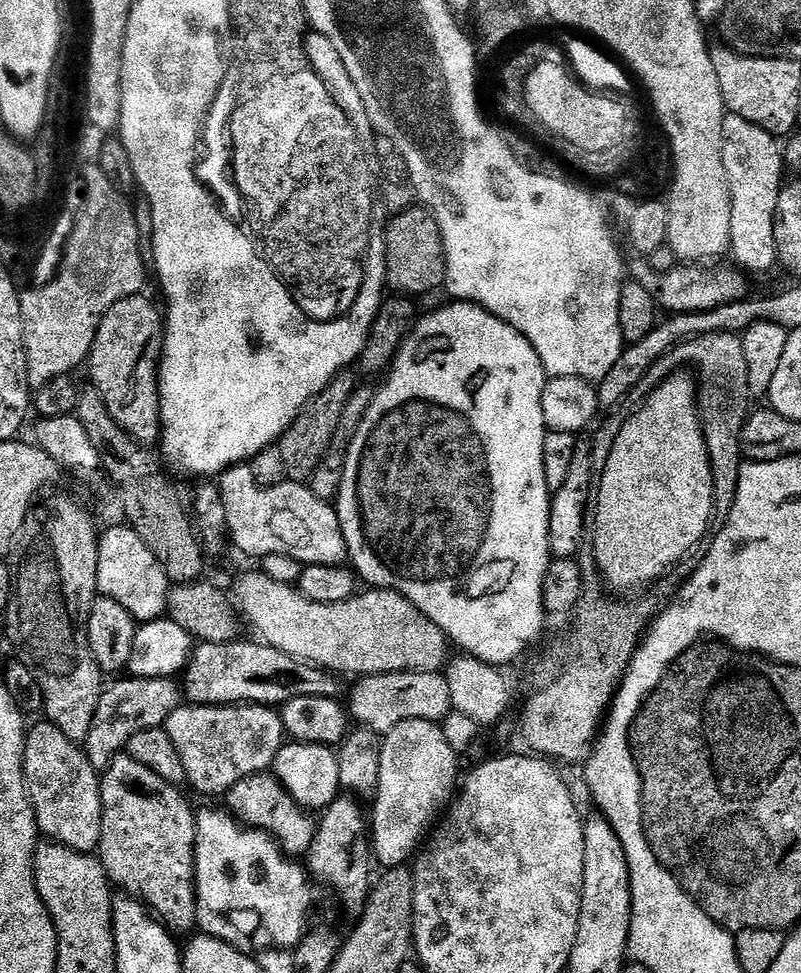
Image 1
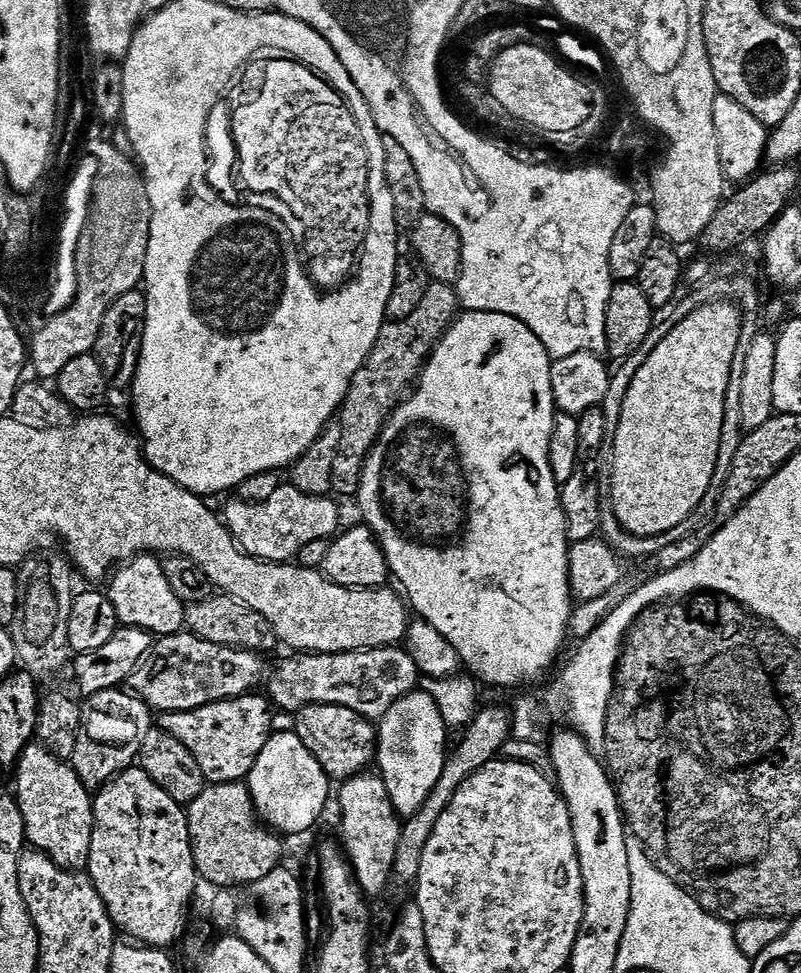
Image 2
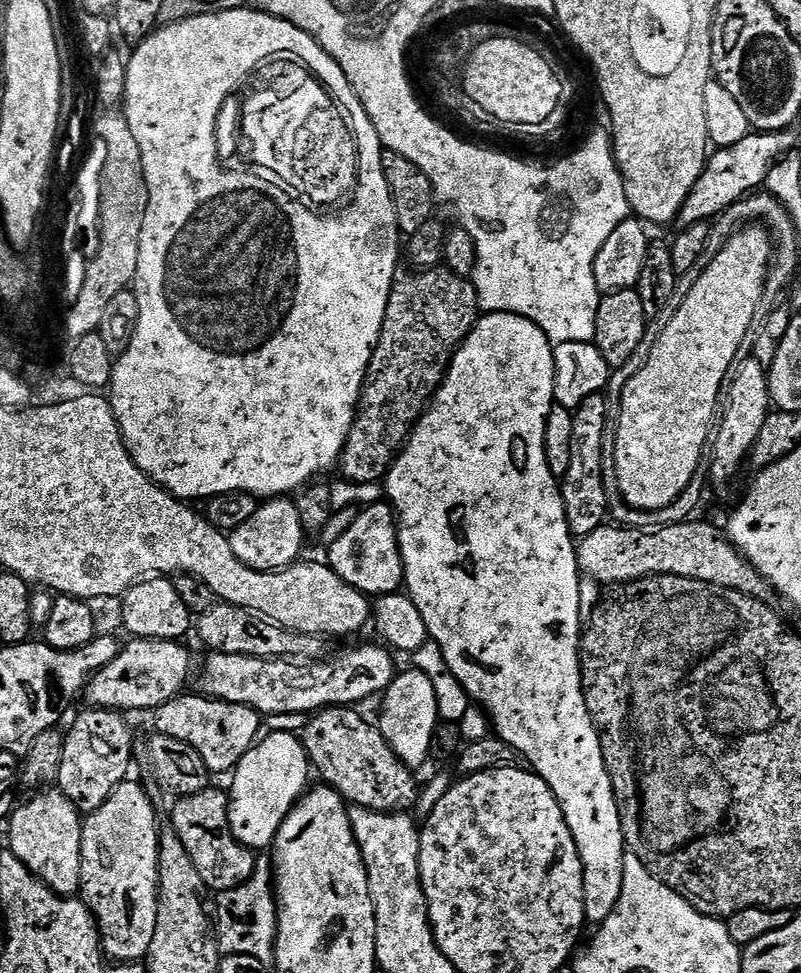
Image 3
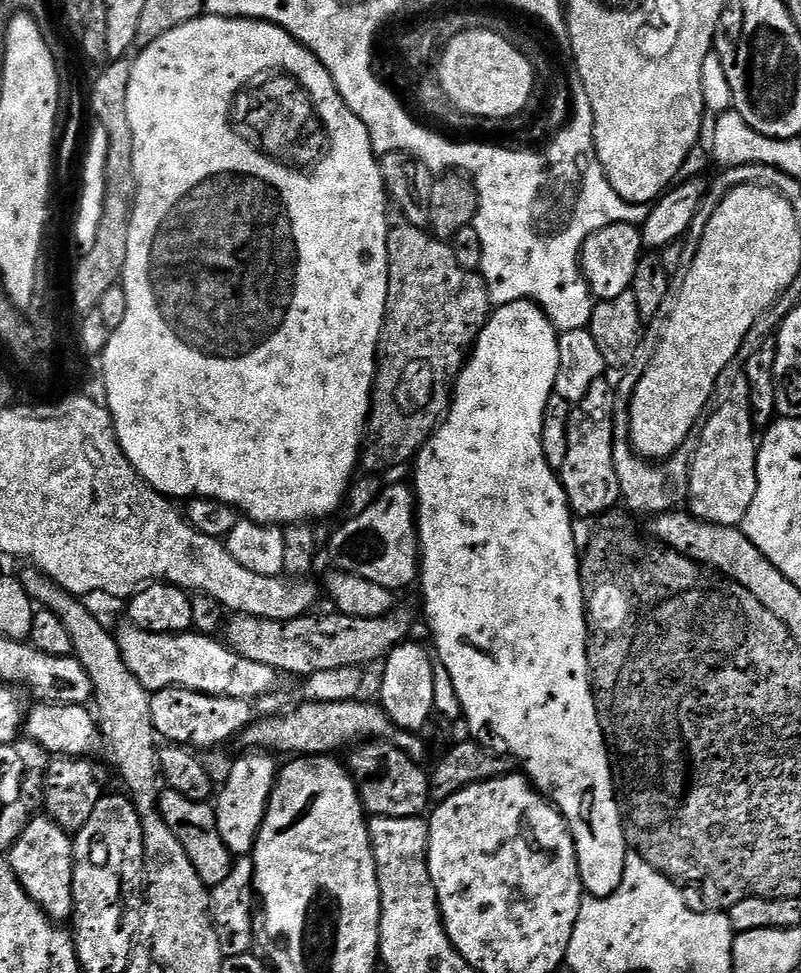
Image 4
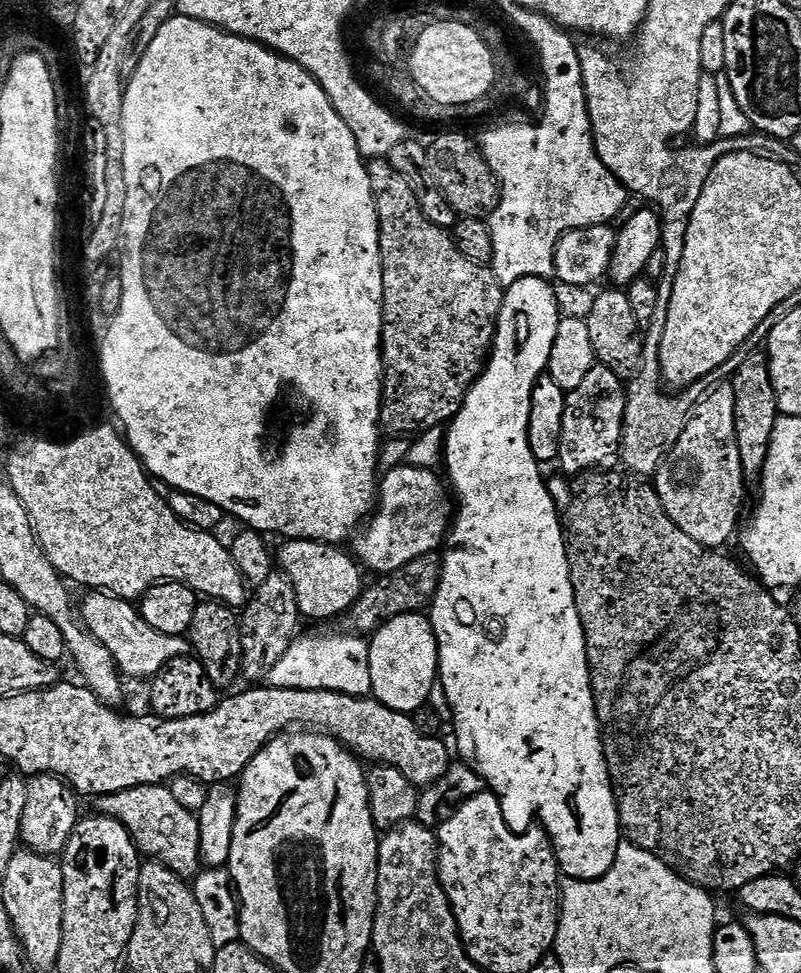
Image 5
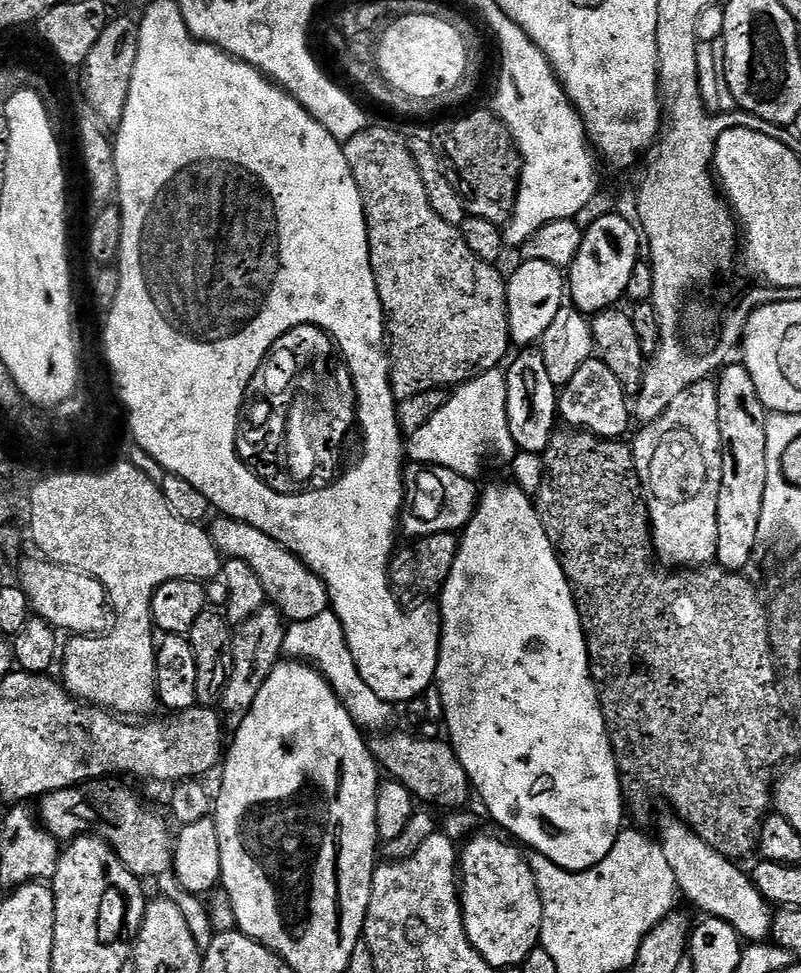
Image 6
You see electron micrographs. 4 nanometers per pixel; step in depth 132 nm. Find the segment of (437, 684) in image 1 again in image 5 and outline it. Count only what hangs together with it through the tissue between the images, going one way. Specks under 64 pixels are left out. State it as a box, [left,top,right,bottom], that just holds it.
[78,590,190,681]

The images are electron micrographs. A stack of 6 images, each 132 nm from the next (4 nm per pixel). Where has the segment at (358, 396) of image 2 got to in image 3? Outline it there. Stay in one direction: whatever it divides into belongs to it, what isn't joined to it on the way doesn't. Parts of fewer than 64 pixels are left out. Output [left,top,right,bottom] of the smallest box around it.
[339,266,482,484]

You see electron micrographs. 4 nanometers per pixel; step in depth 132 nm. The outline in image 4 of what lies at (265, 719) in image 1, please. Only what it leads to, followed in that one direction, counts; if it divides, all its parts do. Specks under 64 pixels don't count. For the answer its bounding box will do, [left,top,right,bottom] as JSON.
[150,688,254,750]

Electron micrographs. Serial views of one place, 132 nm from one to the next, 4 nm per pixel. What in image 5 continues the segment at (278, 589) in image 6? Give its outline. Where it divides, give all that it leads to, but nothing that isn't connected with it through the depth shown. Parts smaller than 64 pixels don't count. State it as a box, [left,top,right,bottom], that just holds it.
[278,539,366,621]

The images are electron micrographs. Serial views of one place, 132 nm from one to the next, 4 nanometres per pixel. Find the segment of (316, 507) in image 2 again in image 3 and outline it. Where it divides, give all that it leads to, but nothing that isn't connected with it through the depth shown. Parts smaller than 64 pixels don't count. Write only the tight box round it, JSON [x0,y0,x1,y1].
[230,498,306,572]

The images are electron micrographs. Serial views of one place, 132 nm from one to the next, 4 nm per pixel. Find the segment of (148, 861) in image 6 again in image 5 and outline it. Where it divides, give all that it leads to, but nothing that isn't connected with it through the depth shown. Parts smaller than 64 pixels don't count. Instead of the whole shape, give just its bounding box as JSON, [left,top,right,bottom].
[94,784,202,881]

